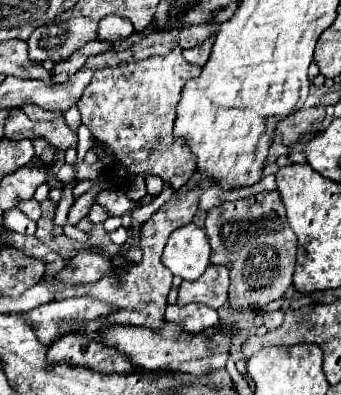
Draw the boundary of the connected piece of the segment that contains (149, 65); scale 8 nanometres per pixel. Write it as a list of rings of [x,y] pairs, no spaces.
[[[171,50],[167,56],[151,56],[141,62],[103,68],[93,74],[77,108],[93,138],[113,152],[111,166],[119,180],[121,172],[127,178],[159,176],[167,186],[179,190],[193,176],[193,158],[189,158],[185,142],[173,138],[173,122],[185,82],[199,74],[201,68],[189,66],[181,56],[181,50]]]

